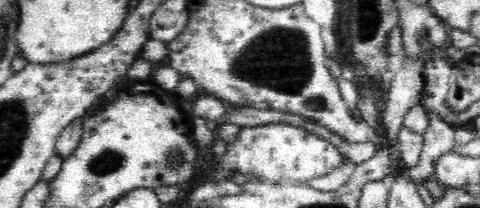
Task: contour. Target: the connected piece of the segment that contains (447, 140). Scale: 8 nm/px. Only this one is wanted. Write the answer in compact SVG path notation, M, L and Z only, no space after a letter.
M426 106L425 112L429 114L429 127L423 133L424 144L420 160L415 167L408 168L407 171L411 179L418 184L431 179L431 175L435 175L435 159L439 159L441 154L447 153L456 145L457 126L449 125Z

